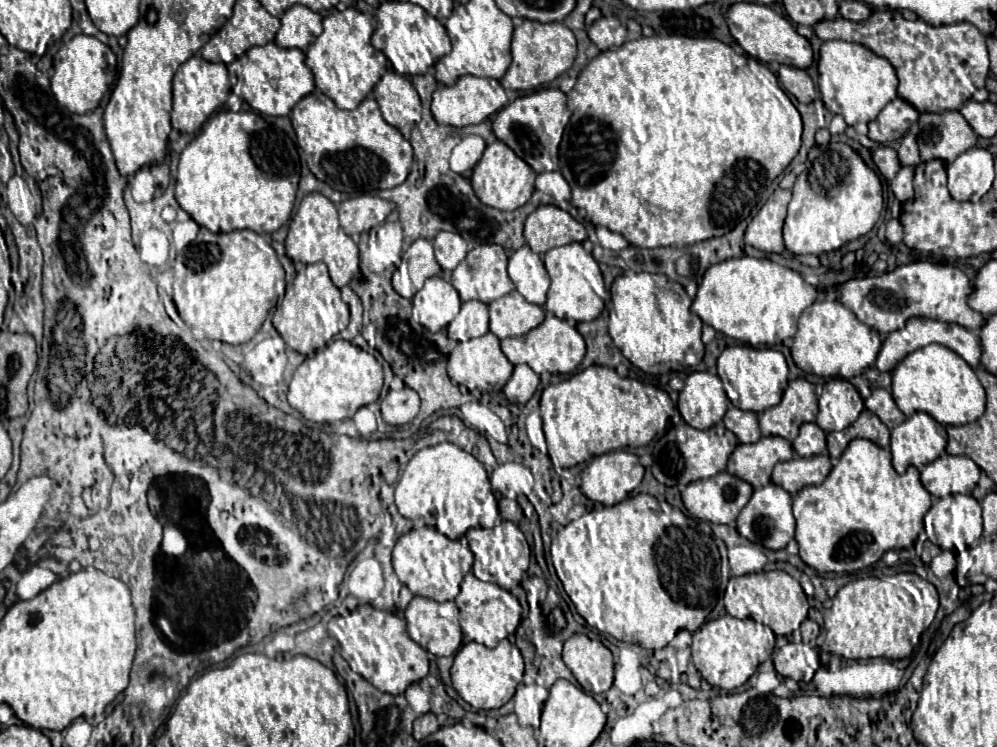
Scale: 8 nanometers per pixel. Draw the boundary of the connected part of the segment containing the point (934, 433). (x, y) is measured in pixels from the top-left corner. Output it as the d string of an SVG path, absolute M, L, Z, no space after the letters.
M916 412L892 430L890 448L894 470L904 474L908 466L922 468L936 460L946 450L946 434L932 416Z

